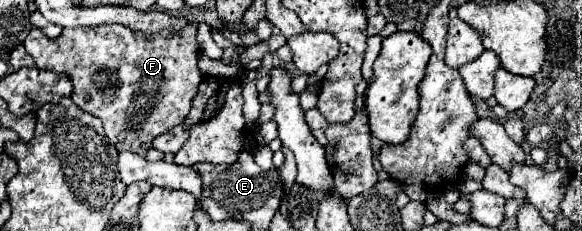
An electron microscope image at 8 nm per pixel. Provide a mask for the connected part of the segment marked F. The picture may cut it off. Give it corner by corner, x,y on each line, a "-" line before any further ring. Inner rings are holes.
189,22
185,36
153,42
119,24
63,28
59,38
53,40
31,28
25,48
37,68
65,74
73,82
73,102
85,112
99,116
109,142
119,152
127,150
145,156
159,134
185,122
203,80
203,74
197,70
199,46
195,26
197,22

